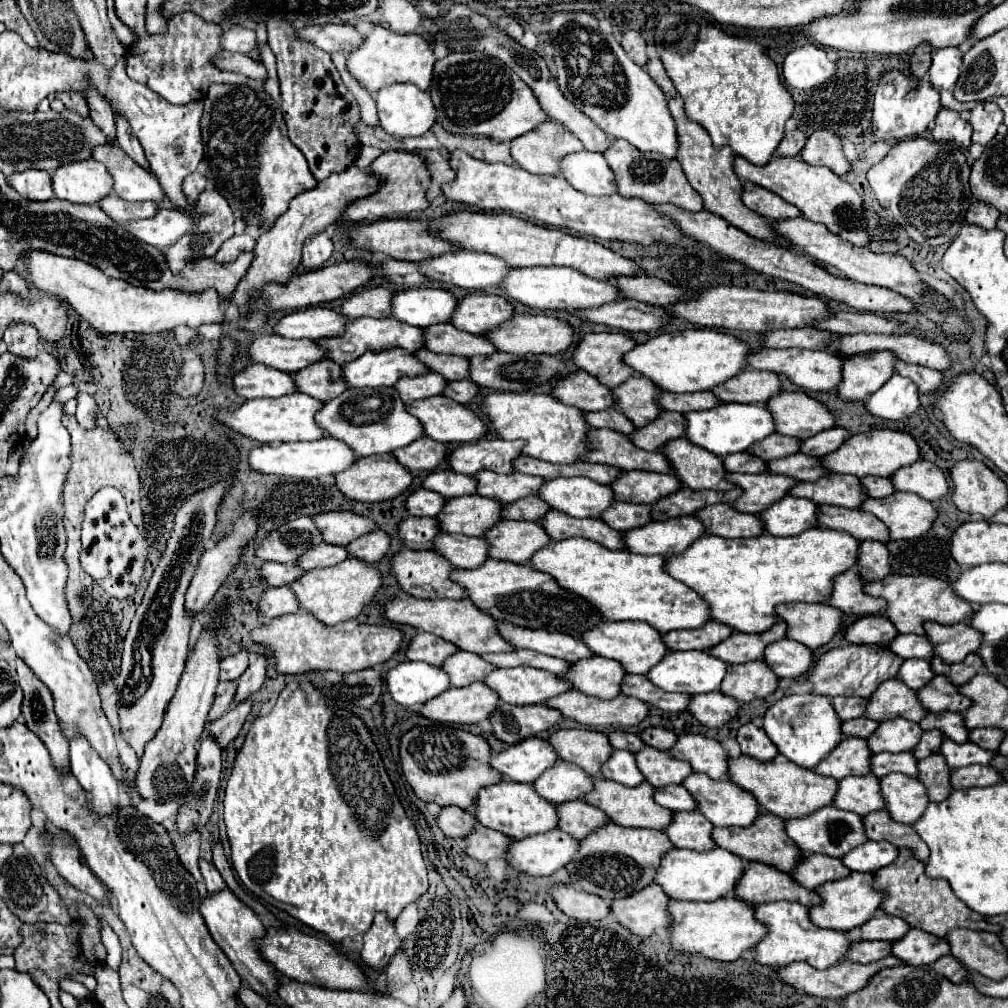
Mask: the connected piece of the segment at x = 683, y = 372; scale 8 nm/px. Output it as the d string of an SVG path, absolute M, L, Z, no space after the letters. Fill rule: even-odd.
M687 329L687 331L673 331L673 333L661 333L657 337L651 337L645 343L639 343L631 349L631 353L625 353L623 363L637 371L639 375L651 379L659 389L669 393L695 393L695 391L707 391L713 389L719 383L725 383L729 377L737 375L747 365L749 347L747 343L735 339L733 335L719 333L715 329Z

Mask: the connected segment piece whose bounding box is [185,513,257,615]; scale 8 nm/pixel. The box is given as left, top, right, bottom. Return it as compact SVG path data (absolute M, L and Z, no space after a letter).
M245 513L241 519L235 521L233 531L231 531L229 537L225 537L225 539L219 541L213 549L209 549L209 551L205 551L205 553L201 555L201 561L197 563L197 569L195 569L195 575L193 575L193 581L189 583L189 589L187 589L187 593L185 593L185 607L189 609L191 615L201 613L201 611L205 609L205 605L213 599L213 595L217 593L219 585L225 581L225 577L227 577L227 575L231 573L231 569L237 565L243 547L255 537L255 533L257 533L257 521L255 521L255 517L253 517L251 513Z

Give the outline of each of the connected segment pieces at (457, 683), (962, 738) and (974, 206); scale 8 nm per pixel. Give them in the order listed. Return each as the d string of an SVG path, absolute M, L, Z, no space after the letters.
M457 651L441 665L449 673L451 687L465 687L475 681L483 681L495 667L469 651Z
M927 713L921 721L919 721L923 731L929 729L937 729L943 733L943 737L949 737L955 743L965 743L967 741L967 729L963 725L963 717L959 713Z
M981 201L971 203L969 211L965 213L965 223L977 225L977 227L983 227L983 229L995 229L997 219L999 219L999 211L993 209L991 205L981 203Z

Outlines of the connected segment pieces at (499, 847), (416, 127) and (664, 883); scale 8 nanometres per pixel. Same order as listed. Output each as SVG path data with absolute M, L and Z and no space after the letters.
M477 825L465 837L465 853L483 863L487 863L489 859L503 859L509 841L511 839L503 837L503 833L495 833L493 829Z
M395 83L377 91L377 107L379 125L395 137L423 135L437 121L429 93L409 83Z
M671 849L663 853L661 863L657 867L655 883L669 895L669 899L677 901L715 901L719 897L733 895L735 885L741 877L745 861L725 849L711 851L689 851L689 849Z

